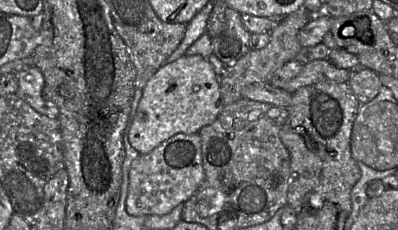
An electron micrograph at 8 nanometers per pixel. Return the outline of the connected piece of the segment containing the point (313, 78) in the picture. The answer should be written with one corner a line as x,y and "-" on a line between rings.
327,59
314,60
303,65
302,71
284,84
283,90
290,94
297,90
324,80
349,82
352,72
336,67

